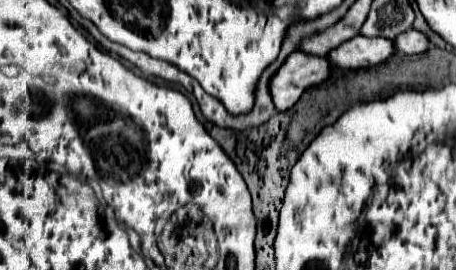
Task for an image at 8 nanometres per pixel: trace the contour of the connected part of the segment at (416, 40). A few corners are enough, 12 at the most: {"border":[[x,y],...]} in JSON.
{"border":[[410,28],[394,38],[396,52],[422,54],[428,50],[424,34]]}

